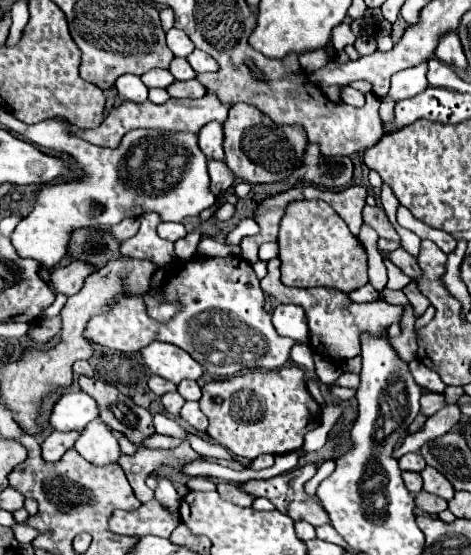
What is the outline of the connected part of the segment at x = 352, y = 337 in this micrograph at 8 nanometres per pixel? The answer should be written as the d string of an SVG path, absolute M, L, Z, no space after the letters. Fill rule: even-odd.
M268 260L268 274L260 280L260 286L264 292L274 296L280 304L298 304L306 310L308 328L310 328L310 348L312 352L332 358L338 364L344 364L346 360L360 354L360 336L372 334L386 338L390 324L400 324L404 306L392 306L384 300L368 302L368 304L352 304L344 292L332 290L332 288L292 288L284 286L280 280L280 260Z

